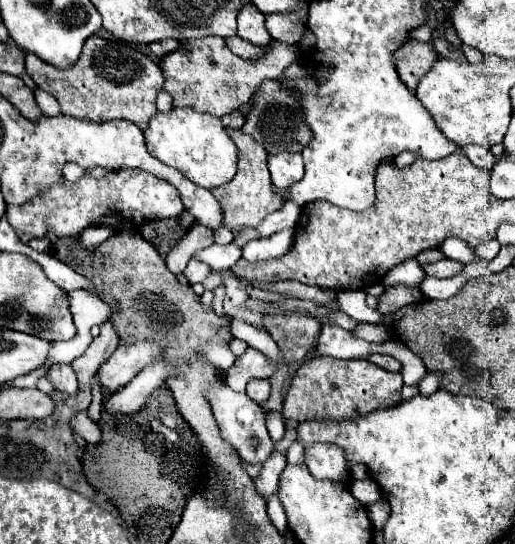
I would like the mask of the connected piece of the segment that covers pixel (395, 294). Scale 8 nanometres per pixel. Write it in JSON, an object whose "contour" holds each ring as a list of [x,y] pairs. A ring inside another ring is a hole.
{"contour":[[[389,287],[385,289],[385,293],[379,297],[379,313],[389,315],[399,311],[405,305],[417,303],[419,301],[419,289],[411,289],[411,287]]]}

